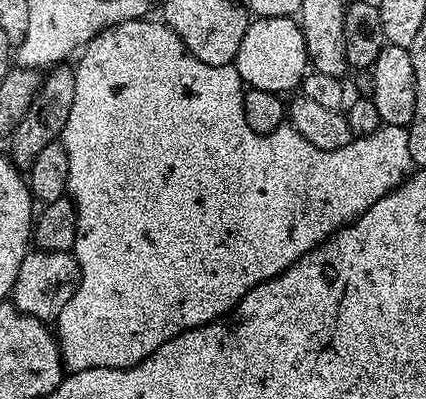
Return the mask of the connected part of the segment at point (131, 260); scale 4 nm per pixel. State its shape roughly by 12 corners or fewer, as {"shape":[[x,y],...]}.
{"shape":[[164,21],[81,48],[70,372],[229,315],[382,186]]}

